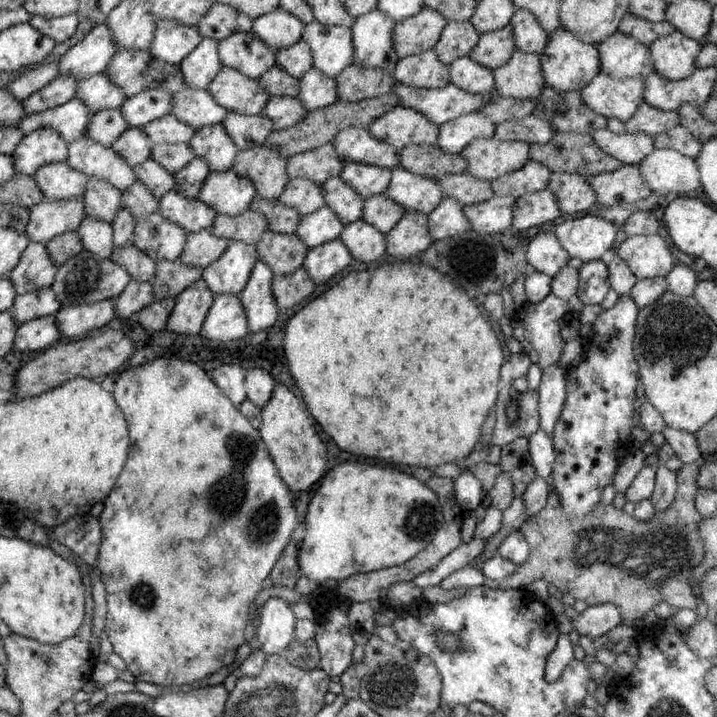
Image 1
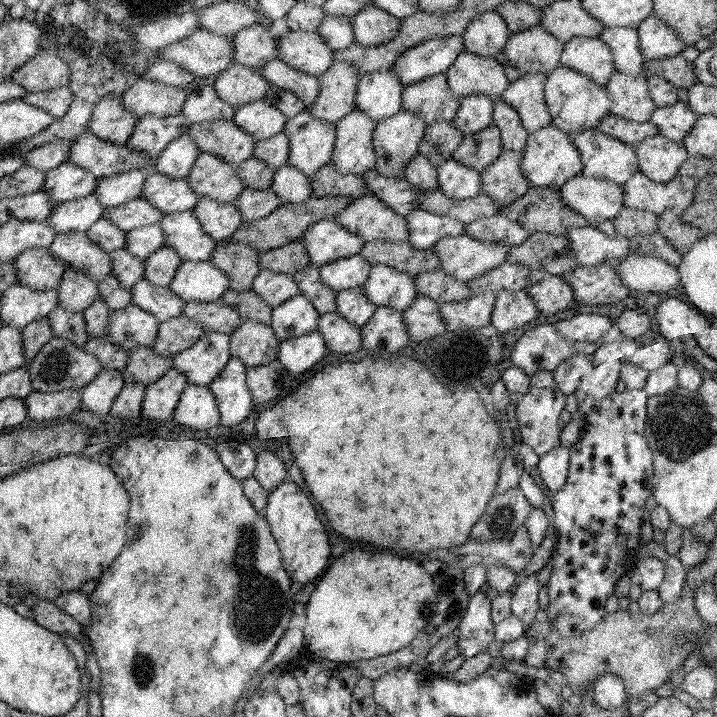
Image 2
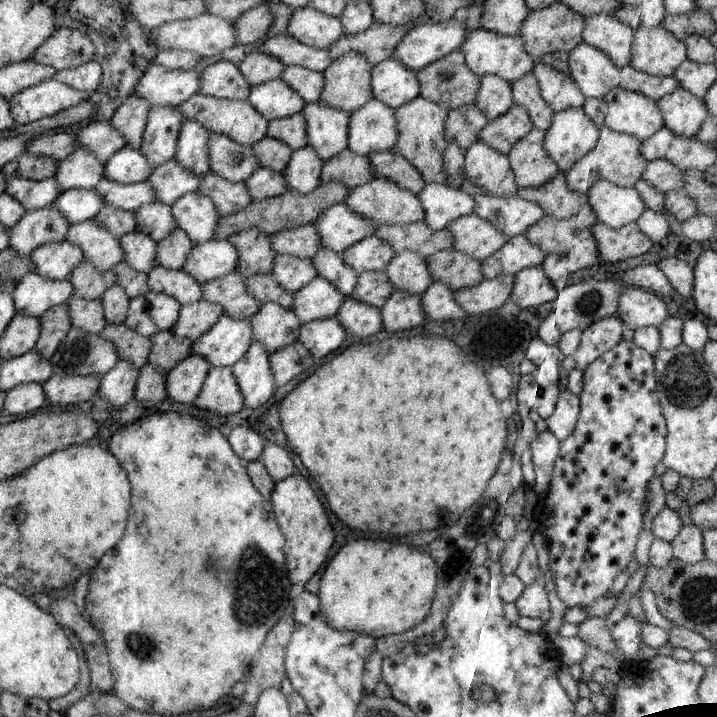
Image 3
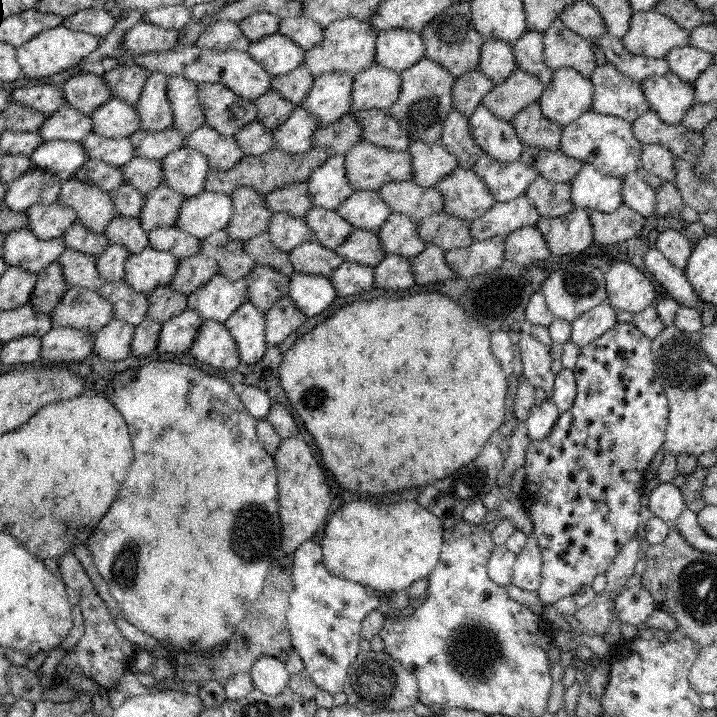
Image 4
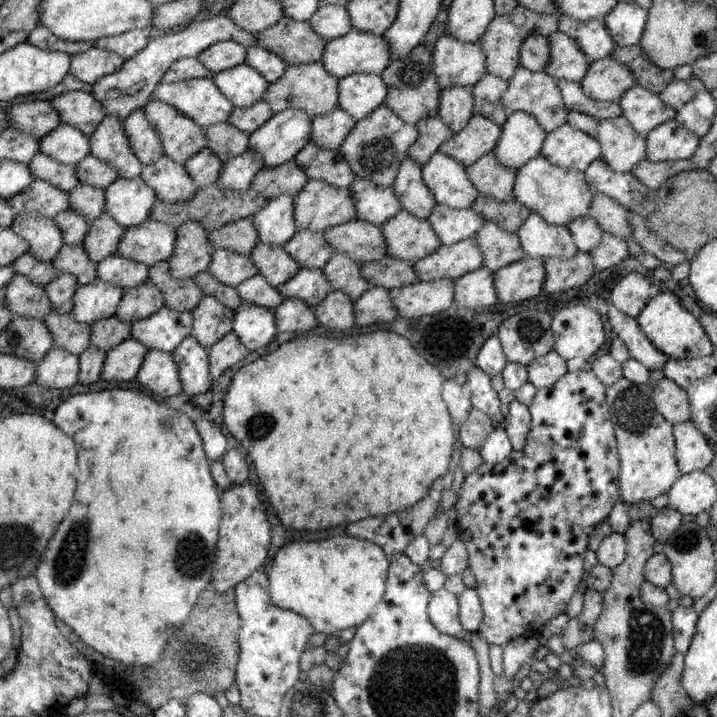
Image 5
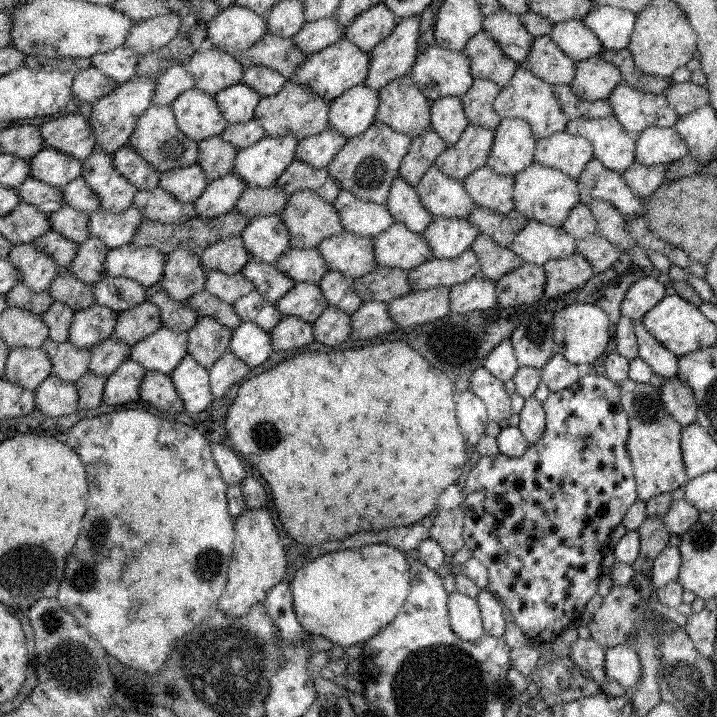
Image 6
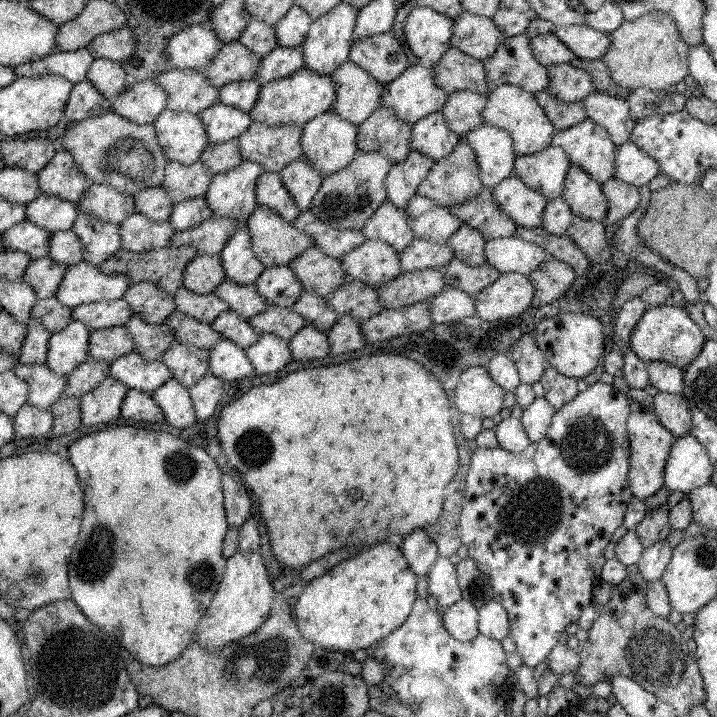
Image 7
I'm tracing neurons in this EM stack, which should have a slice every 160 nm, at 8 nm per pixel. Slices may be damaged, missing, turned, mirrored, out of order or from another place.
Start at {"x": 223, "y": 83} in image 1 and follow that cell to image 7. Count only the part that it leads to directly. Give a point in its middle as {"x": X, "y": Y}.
{"x": 110, "y": 151}

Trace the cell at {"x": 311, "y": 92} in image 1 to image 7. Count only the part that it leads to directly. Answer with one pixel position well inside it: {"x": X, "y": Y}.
{"x": 186, "y": 215}

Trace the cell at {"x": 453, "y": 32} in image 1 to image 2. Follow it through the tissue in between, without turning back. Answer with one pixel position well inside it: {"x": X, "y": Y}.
{"x": 442, "y": 139}

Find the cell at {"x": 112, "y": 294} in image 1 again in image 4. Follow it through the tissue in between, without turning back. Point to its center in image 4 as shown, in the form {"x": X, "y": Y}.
{"x": 81, "y": 309}

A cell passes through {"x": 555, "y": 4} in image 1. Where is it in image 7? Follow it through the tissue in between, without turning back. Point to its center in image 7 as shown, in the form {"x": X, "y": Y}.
{"x": 517, "y": 111}

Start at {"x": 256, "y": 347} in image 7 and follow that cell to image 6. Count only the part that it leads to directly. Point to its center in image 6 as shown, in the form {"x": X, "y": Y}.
{"x": 292, "y": 333}

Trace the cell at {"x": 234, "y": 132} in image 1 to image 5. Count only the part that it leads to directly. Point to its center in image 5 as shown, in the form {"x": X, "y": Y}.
{"x": 172, "y": 183}

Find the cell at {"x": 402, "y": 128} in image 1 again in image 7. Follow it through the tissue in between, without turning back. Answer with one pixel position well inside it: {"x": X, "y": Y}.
{"x": 277, "y": 244}

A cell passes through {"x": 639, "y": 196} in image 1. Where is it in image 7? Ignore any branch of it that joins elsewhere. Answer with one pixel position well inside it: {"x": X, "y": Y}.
{"x": 553, "y": 278}

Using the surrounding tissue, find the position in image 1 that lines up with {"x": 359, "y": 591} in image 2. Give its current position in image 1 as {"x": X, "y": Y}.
{"x": 356, "y": 512}

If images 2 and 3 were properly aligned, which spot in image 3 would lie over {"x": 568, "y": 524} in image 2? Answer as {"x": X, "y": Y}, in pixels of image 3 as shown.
{"x": 579, "y": 478}

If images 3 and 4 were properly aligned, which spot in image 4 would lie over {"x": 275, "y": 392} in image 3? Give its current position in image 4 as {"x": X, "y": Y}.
{"x": 279, "y": 340}

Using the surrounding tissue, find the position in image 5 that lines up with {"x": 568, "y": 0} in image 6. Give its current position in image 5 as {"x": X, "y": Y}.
{"x": 569, "y": 2}

